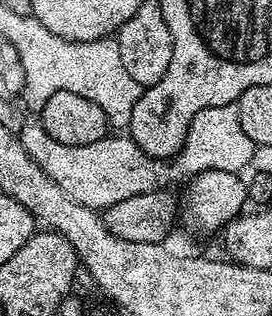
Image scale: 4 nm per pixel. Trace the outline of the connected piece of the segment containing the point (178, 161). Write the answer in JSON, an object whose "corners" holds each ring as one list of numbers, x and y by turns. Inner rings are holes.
{"corners":[[236,103,215,105,195,113,181,150,171,159,152,159,143,153,143,149,139,149,135,140,128,137,106,137,91,145,63,145,63,141,55,141,55,137,43,129,37,117,19,127,19,134,23,149,35,157,35,165,39,165,39,169,43,169,43,173,47,173,55,185,60,185,63,193,75,197,79,205,94,209,119,205,119,201,139,197,139,193,168,188,173,185,169,183,177,183,180,179,192,180,204,171,244,172,244,167,252,161,255,152,251,137,243,133]]}

